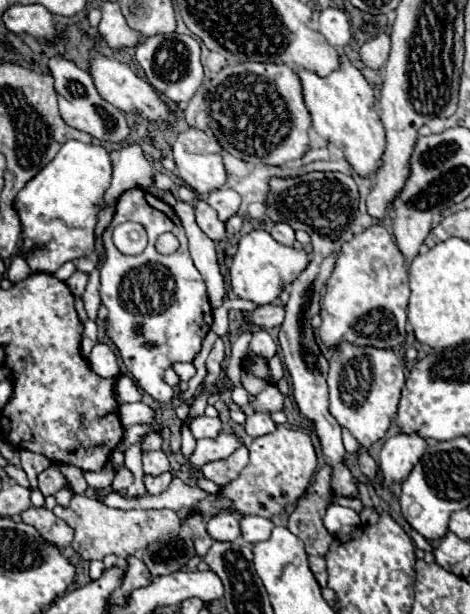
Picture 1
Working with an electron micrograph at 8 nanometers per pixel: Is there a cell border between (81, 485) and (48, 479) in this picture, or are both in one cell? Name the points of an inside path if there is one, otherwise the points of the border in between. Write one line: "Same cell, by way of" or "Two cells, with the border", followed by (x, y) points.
Two cells, with the border (58, 465), (58, 467), (62, 469), (62, 473), (67, 477), (67, 480), (70, 481), (73, 490), (76, 492), (76, 495)

